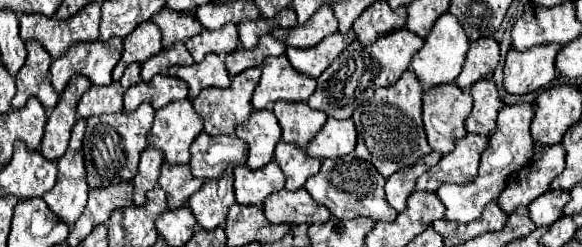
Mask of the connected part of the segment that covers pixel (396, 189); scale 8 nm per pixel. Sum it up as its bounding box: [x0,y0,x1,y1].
[385,153,441,213]

